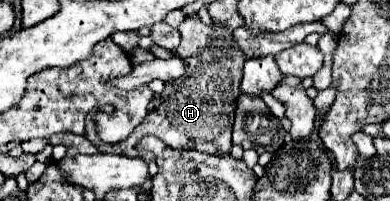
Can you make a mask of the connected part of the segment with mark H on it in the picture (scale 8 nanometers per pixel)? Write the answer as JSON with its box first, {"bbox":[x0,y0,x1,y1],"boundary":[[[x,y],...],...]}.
{"bbox":[119,16,245,154],"boundary":[[[189,16],[179,24],[181,42],[171,54],[185,60],[185,74],[179,80],[167,82],[161,92],[161,104],[153,110],[147,120],[143,120],[131,136],[119,148],[135,146],[143,136],[155,134],[167,146],[175,150],[199,150],[207,154],[229,154],[231,152],[231,132],[235,120],[235,104],[241,94],[239,84],[243,78],[245,56],[233,42],[229,30],[215,30],[205,26],[199,16]]]}

